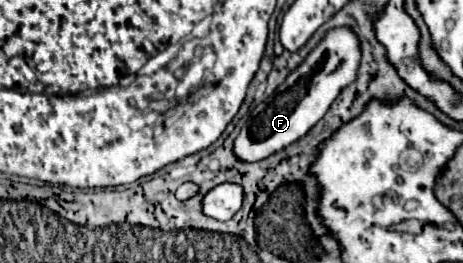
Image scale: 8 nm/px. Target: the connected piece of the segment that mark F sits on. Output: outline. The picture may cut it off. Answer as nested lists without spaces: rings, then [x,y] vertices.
[[[349,28],[331,30],[305,58],[305,62],[287,76],[277,92],[253,108],[249,120],[235,138],[235,156],[241,162],[259,162],[303,138],[325,116],[341,88],[355,80],[359,60],[361,52],[357,36]]]

